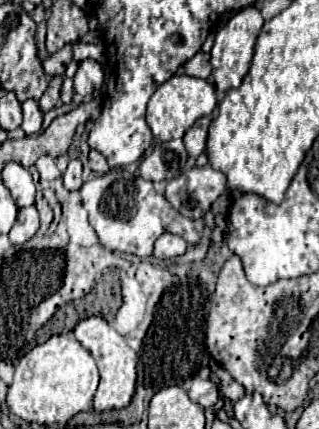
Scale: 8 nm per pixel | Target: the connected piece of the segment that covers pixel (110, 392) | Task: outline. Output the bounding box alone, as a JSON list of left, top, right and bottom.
[74,317,138,413]

